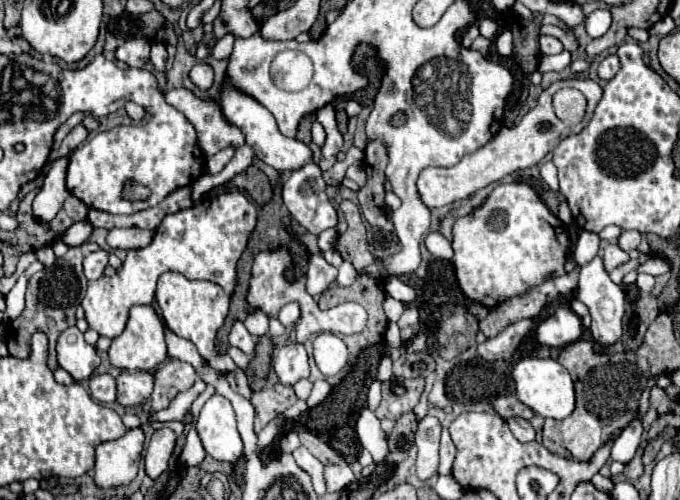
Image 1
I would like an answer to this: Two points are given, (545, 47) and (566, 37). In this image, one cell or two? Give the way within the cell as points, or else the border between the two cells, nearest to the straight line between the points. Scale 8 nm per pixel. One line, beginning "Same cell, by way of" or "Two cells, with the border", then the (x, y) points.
Two cells, with the border (539, 35), (550, 35), (554, 36), (554, 38), (558, 38), (558, 40), (560, 40), (565, 50)

